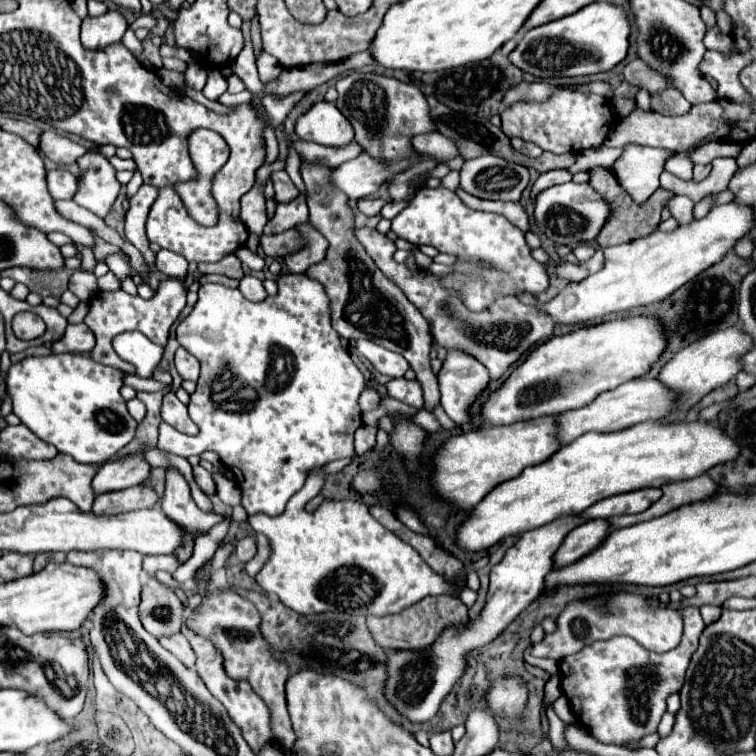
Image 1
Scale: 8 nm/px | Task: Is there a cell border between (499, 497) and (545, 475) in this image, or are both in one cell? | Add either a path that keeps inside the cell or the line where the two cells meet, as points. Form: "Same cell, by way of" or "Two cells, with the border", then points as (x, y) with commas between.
Same cell, by way of (522, 490)

